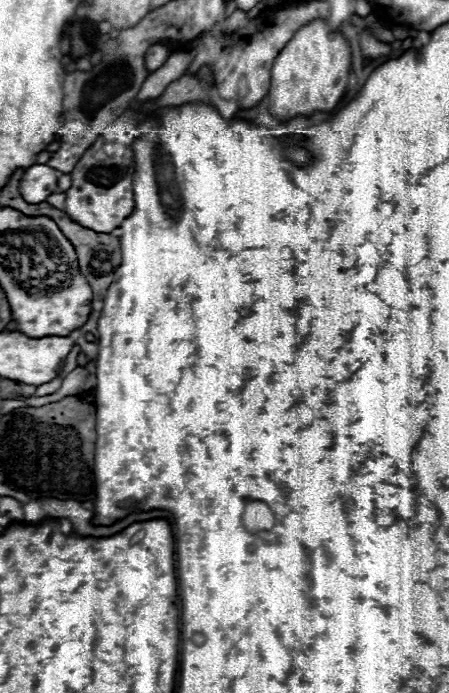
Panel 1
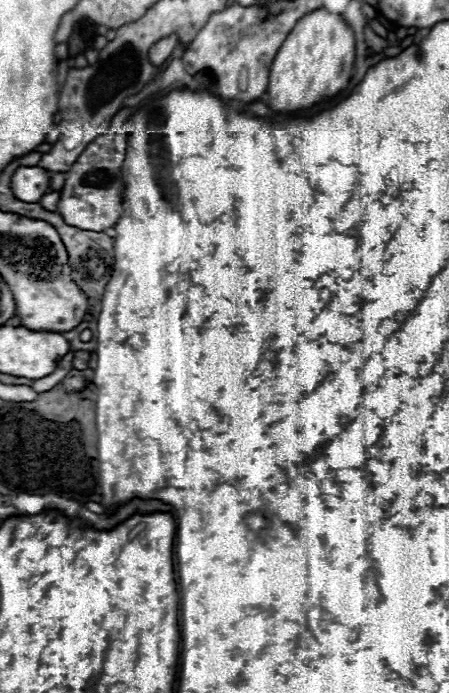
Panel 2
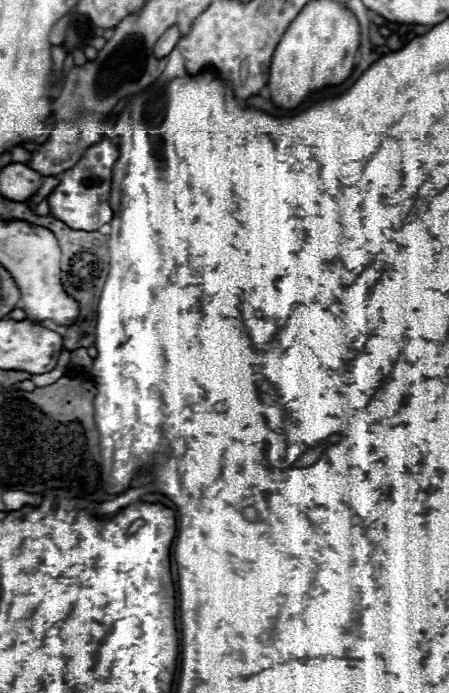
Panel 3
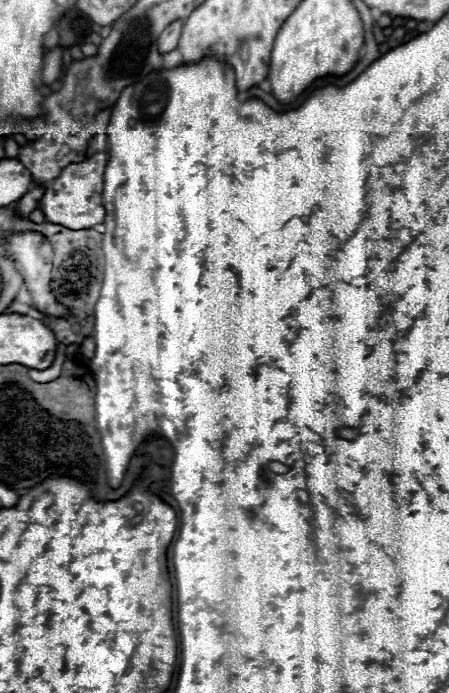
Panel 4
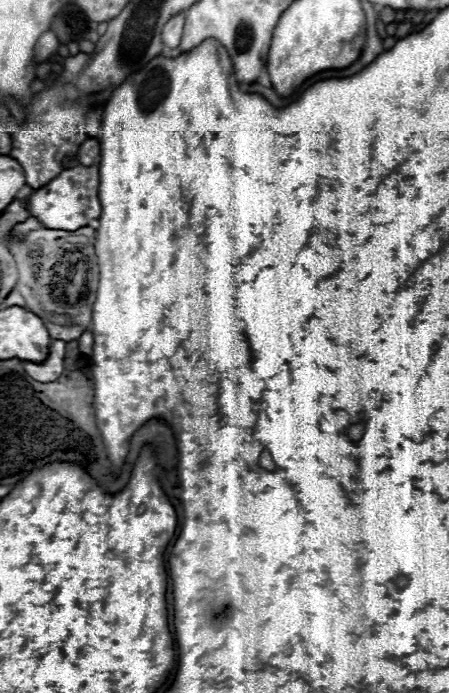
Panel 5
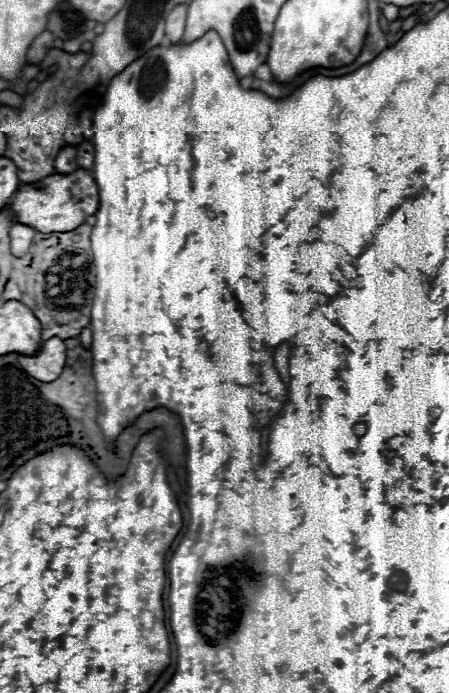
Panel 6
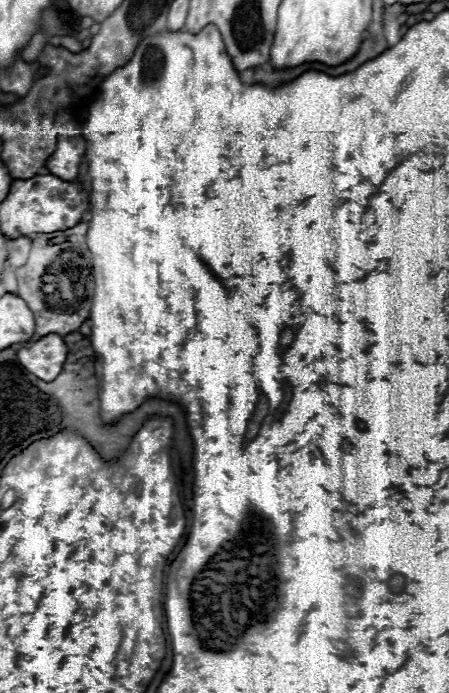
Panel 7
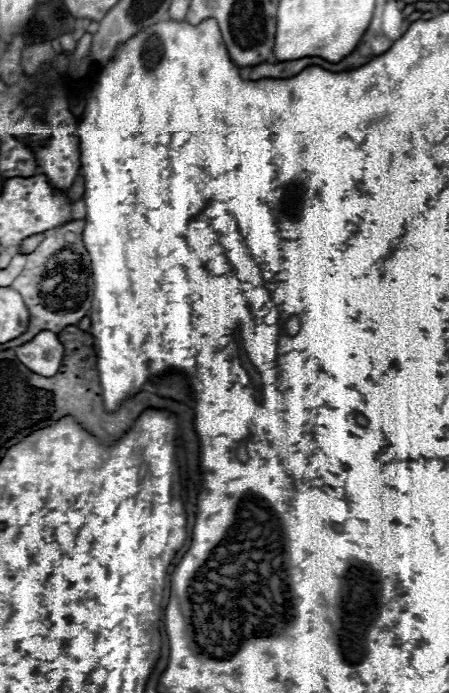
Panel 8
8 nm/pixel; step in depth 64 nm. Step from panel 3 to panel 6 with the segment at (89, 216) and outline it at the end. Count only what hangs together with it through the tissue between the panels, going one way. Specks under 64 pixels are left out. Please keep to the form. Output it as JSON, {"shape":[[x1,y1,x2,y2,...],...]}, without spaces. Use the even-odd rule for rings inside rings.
{"shape":[[82,168,68,176,52,174,40,184,20,184,6,208,12,210,12,224,24,224,36,232,70,232,98,210,98,188,94,178]]}

